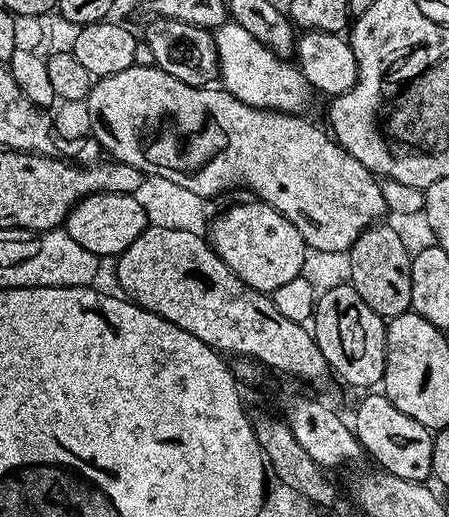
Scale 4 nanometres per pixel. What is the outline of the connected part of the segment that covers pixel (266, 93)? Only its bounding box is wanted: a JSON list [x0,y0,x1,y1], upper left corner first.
[214,21,313,114]

